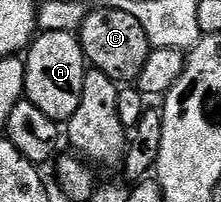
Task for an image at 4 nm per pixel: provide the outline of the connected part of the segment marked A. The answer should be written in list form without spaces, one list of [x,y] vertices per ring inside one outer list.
[[[63,31],[42,32],[30,44],[25,63],[25,97],[43,111],[43,115],[58,123],[68,122],[79,107],[83,95],[83,79],[87,62],[77,33]]]

